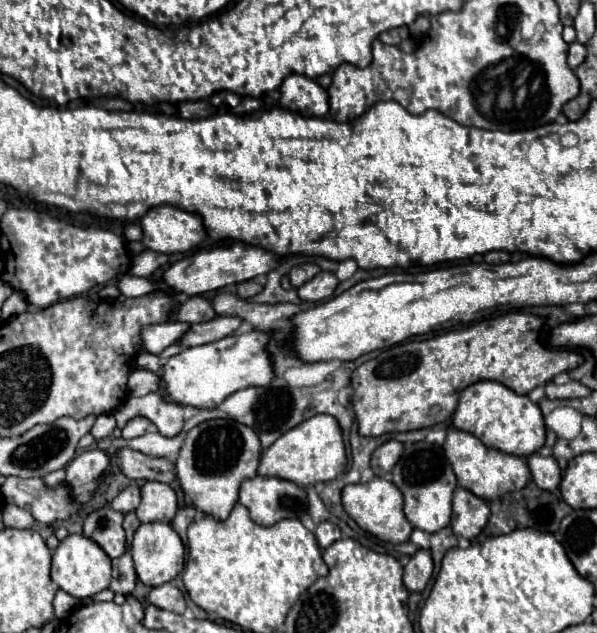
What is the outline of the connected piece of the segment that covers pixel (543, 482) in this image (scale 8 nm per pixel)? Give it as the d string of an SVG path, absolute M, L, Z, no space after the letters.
M532 454L528 458L528 468L532 472L532 480L542 488L542 490L554 490L558 484L560 484L560 478L562 478L562 472L560 472L560 466L558 462L548 456L540 456L540 454Z

